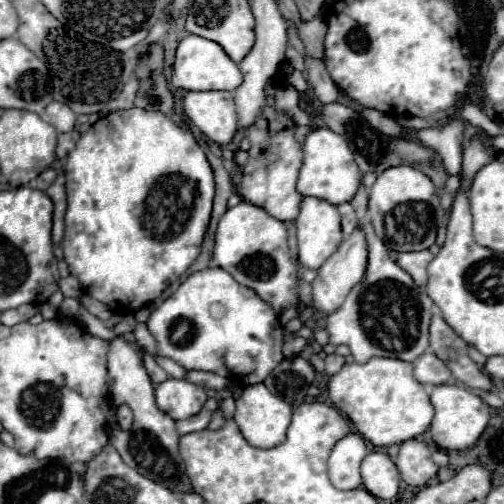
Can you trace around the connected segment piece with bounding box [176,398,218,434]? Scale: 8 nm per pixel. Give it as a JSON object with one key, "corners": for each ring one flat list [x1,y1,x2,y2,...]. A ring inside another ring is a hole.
{"corners":[[210,398,196,416,192,416,192,418,188,418,188,420,178,420,178,422,176,422,178,432,180,432,180,434,188,434,188,432,204,430,204,428,208,426,208,422,210,422,210,418,212,418,212,414,214,414,216,408,218,408,218,402,216,402,214,398]]}

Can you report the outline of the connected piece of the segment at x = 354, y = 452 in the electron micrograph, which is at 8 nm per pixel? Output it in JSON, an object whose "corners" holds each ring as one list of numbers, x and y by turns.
{"corners":[[348,434,336,442,328,458,328,476,338,490,354,490,362,486,360,464,366,458,368,448,360,434]]}

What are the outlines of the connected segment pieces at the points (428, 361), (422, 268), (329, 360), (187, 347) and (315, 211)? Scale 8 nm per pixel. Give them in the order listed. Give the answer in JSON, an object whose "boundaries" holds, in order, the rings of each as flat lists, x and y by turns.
{"boundaries":[[[424,352,418,360,414,360,414,378,420,384,460,384,454,380,450,368,446,368,446,364,442,364,442,360,438,360,438,356,434,356,434,352]],[[422,250,422,252,396,252,394,254,394,260,396,264,406,270,414,282,418,286,424,286,426,284,426,268,430,264,434,256,430,254,430,250]],[[328,354,326,356,326,374,334,376,334,372,338,372,344,364,346,364,344,356,340,356,340,354]],[[222,268,190,274,146,322,156,338,160,356,172,358,186,370,206,370,244,386,260,384,284,360,278,314,250,288,238,284]],[[304,198,296,220,298,260,304,268,318,270,340,246,340,212,320,198]]]}

